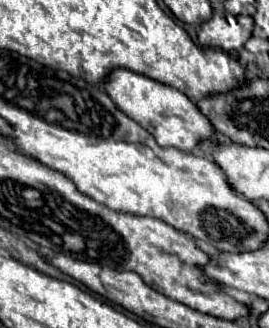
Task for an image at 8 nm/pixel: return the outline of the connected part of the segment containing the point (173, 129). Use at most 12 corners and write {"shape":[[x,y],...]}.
{"shape":[[119,68],[105,90],[163,148],[195,152],[213,124],[177,88]]}

